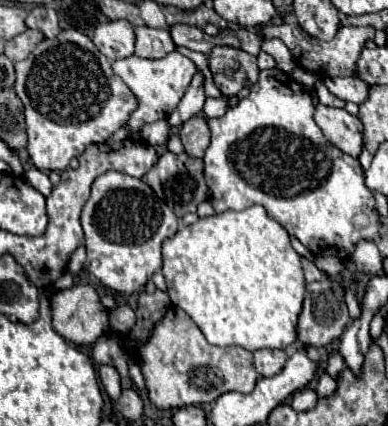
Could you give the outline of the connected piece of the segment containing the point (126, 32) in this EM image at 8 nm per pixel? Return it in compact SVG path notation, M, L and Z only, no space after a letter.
M107 21L95 27L93 43L111 61L125 59L135 51L135 33L129 21Z

